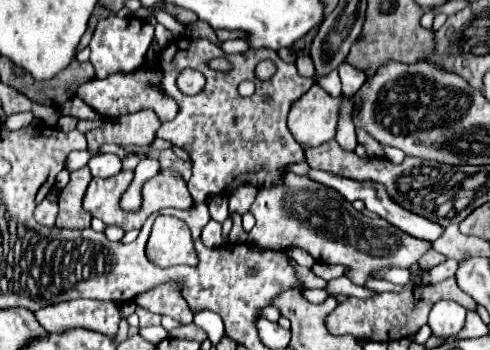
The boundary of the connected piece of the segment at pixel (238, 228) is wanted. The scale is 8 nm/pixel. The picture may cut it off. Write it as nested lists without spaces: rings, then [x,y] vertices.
[[[231,214],[230,218],[233,221],[233,226],[229,234],[229,239],[231,243],[245,243],[247,241],[248,234],[244,231],[242,227],[242,217],[237,214]]]

